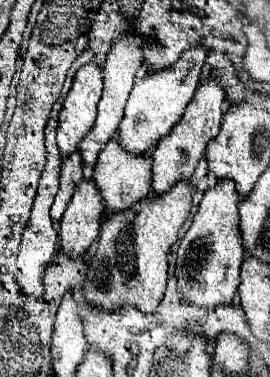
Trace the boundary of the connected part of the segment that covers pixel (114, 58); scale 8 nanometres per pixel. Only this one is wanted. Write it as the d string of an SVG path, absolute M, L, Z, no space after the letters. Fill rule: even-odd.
M130 30L128 38L114 40L114 44L112 44L112 48L110 48L110 52L106 56L106 62L102 66L102 72L104 72L104 90L102 90L102 98L98 102L98 116L96 116L94 128L78 144L78 148L82 152L82 158L84 158L84 164L94 166L98 152L116 134L118 124L120 124L120 120L124 116L124 106L126 106L126 100L130 96L130 88L132 88L134 78L136 78L136 70L140 68L142 60L144 60L144 56L142 56L142 48L140 48L140 38L132 30Z

